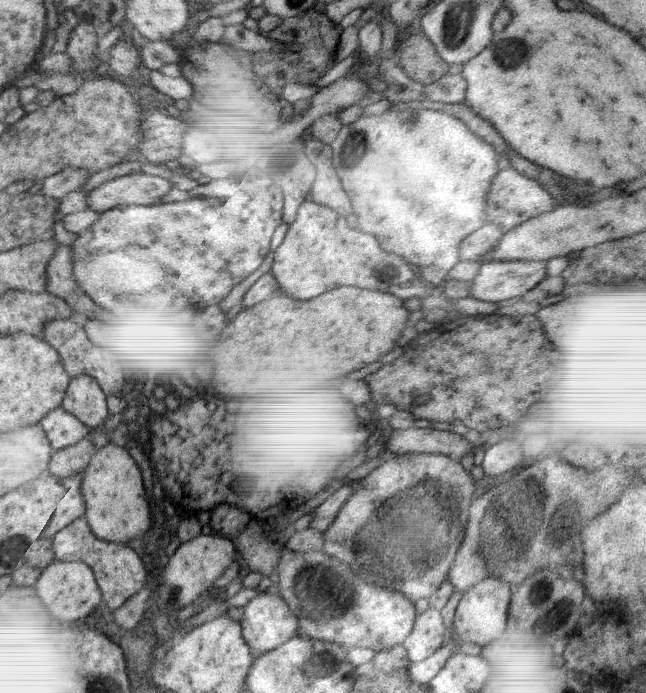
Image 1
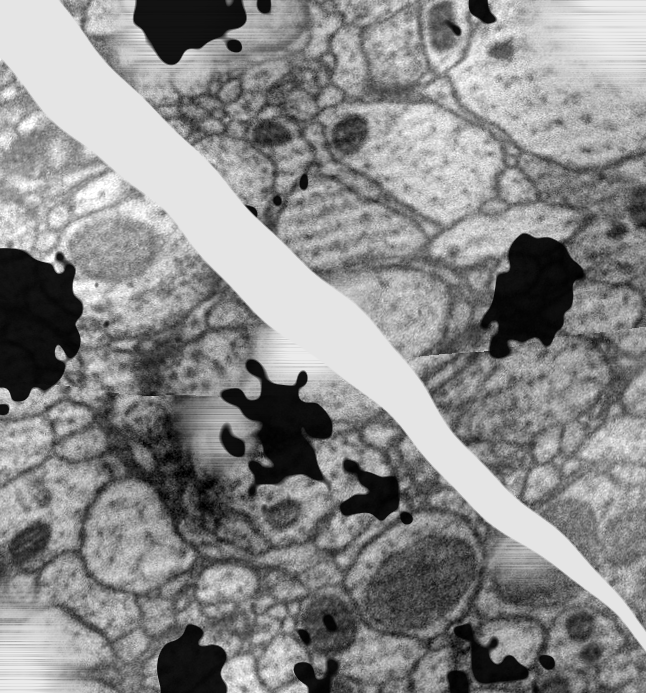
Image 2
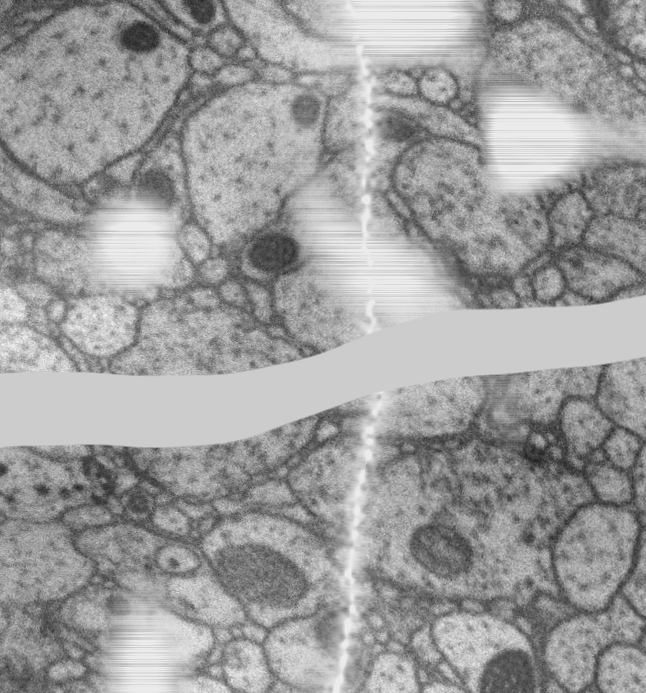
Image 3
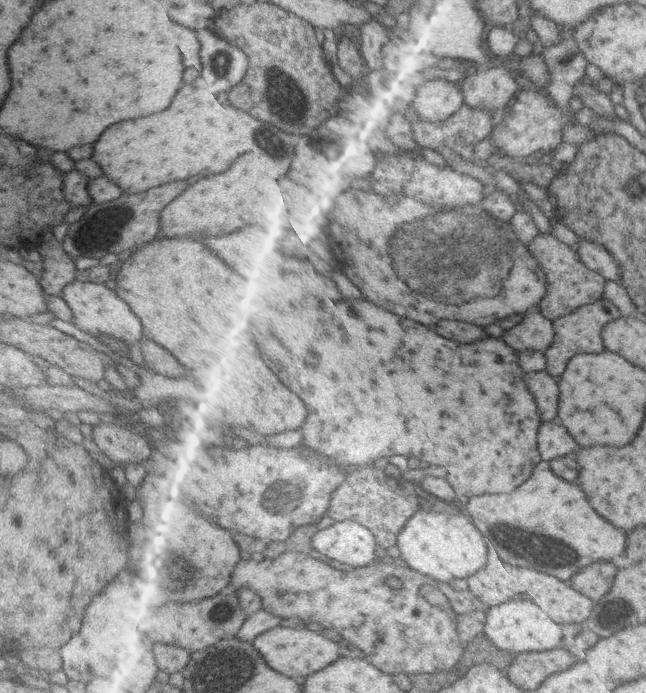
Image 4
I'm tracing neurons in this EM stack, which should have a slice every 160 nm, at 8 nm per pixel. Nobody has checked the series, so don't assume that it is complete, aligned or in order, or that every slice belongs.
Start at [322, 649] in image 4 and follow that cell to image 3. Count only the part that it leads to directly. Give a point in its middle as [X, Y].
[394, 681]

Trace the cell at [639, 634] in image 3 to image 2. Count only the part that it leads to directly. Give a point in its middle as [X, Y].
[63, 582]

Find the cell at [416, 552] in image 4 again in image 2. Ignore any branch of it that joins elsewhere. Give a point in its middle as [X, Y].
[128, 537]

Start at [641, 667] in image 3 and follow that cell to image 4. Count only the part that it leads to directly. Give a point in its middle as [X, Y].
[518, 626]

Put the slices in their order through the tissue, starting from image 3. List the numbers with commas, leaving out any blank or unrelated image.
3, 1, 2, 4

